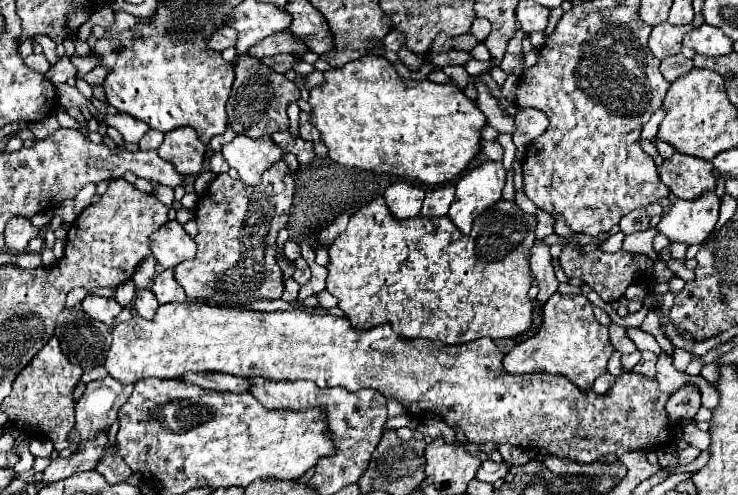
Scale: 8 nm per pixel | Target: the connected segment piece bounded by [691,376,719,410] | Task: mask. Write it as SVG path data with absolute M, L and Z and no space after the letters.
M695 376L695 378L691 378L691 380L693 380L695 384L699 384L699 390L701 390L701 404L713 410L713 408L719 404L719 394L717 394L717 390L715 390L705 378L701 378L701 376Z

